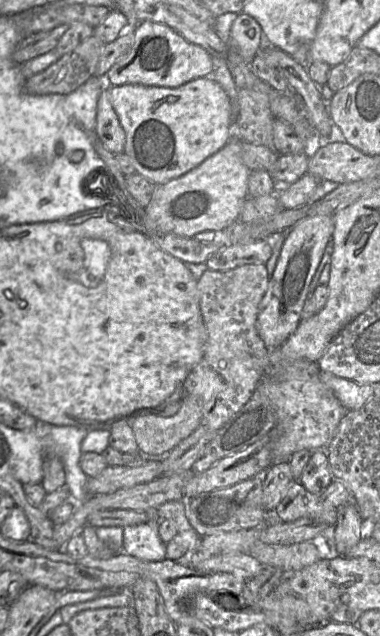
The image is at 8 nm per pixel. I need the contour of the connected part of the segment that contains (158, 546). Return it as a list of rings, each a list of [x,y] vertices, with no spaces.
[[[158,520],[123,527],[123,552],[144,561],[166,558],[166,544],[159,536]]]

